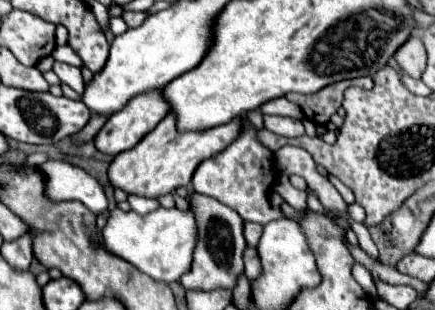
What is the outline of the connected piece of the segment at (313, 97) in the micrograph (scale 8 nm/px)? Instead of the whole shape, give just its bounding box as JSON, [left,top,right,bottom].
[285,76,373,126]

